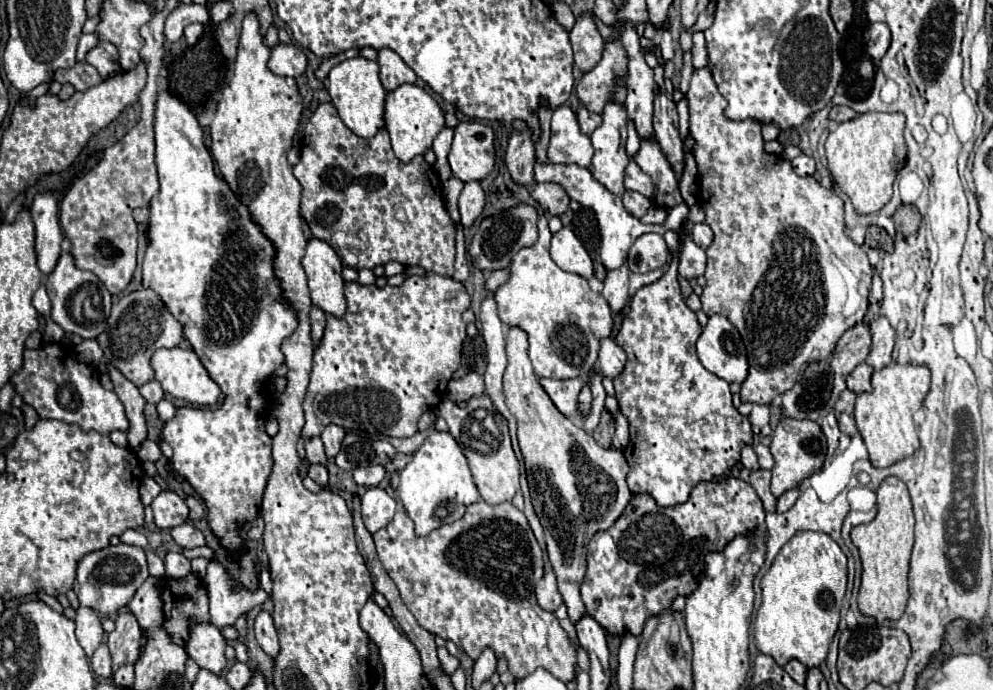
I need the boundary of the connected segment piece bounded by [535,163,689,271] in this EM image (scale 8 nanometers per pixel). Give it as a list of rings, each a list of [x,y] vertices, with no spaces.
[[[545,163],[545,165],[535,165],[535,181],[537,183],[543,183],[543,181],[553,181],[553,183],[559,183],[565,187],[565,191],[569,193],[571,199],[579,201],[583,207],[591,207],[597,215],[597,221],[599,221],[599,231],[600,231],[600,247],[599,255],[601,263],[605,265],[607,271],[613,271],[613,269],[619,269],[625,259],[627,259],[627,251],[629,247],[633,245],[633,241],[643,235],[643,233],[655,232],[659,234],[664,234],[667,230],[677,231],[680,229],[682,222],[687,219],[689,213],[689,207],[682,203],[671,208],[668,212],[668,216],[663,224],[649,224],[643,225],[639,219],[631,217],[623,203],[621,203],[621,197],[613,195],[611,191],[607,191],[593,175],[589,169],[585,167],[579,167],[579,165],[553,165],[553,163]]]

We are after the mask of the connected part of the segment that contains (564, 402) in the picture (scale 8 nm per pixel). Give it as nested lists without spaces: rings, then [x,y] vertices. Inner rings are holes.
[[[583,377],[575,379],[565,379],[565,381],[555,381],[555,379],[541,379],[543,389],[555,403],[555,407],[569,417],[571,421],[581,421],[583,415],[579,415],[579,391],[583,389]]]

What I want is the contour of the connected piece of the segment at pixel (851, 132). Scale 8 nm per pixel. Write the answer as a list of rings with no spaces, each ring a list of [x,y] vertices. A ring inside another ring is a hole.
[[[865,113],[851,121],[839,123],[825,141],[827,169],[835,185],[851,199],[859,215],[877,213],[889,203],[893,193],[893,179],[905,165],[905,139],[903,139],[905,117],[901,113]]]

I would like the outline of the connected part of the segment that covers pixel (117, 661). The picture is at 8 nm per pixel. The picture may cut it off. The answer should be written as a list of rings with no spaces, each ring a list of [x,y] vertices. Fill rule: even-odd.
[[[129,611],[119,613],[115,621],[115,631],[109,633],[109,651],[113,657],[113,673],[123,663],[135,663],[141,655],[141,627]]]

